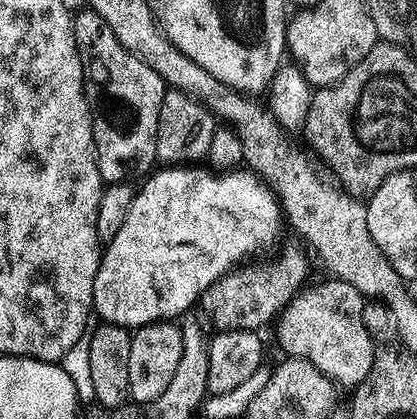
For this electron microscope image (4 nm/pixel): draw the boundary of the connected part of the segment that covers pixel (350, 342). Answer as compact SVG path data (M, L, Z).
M327 278L327 283L299 290L278 319L278 339L287 356L306 359L339 388L355 389L366 380L374 360L374 340L364 325L367 300L348 281Z

